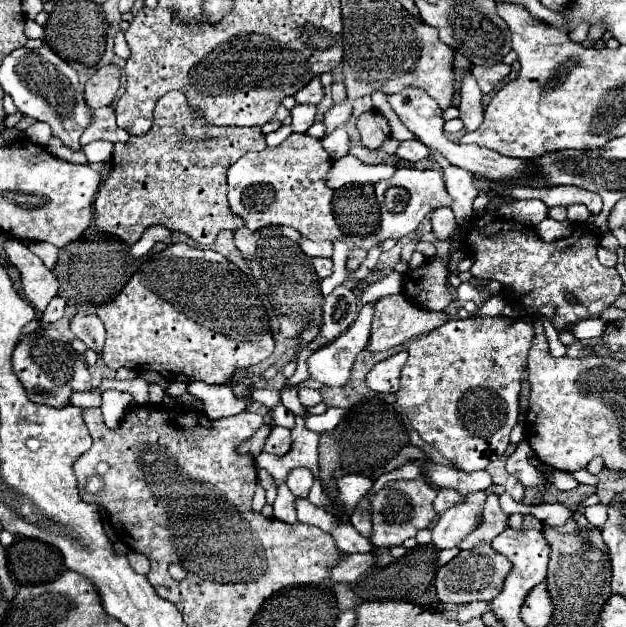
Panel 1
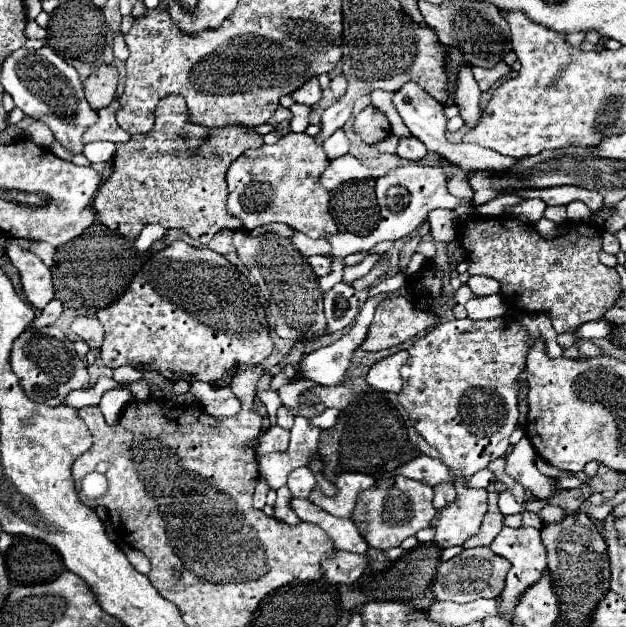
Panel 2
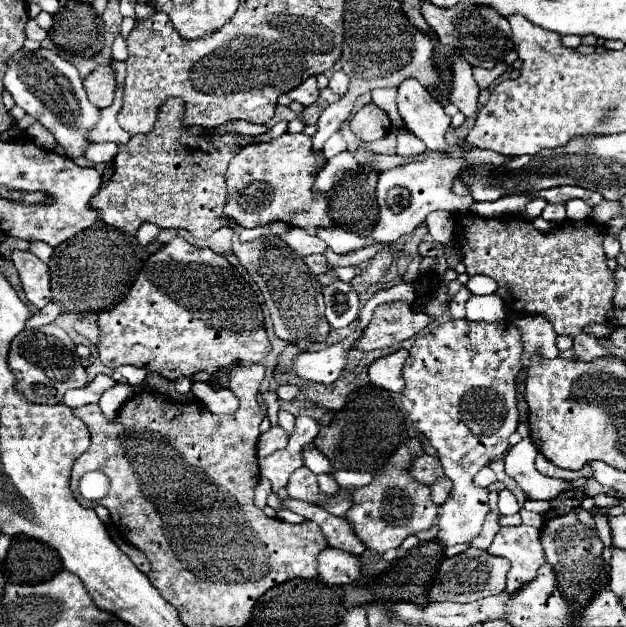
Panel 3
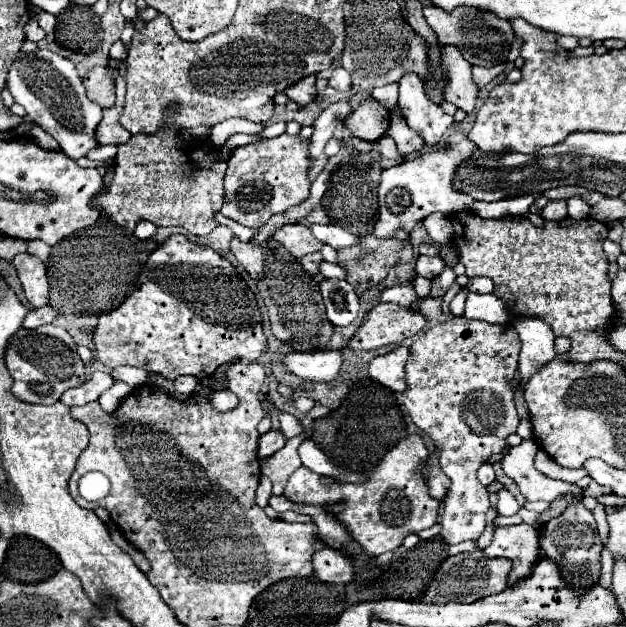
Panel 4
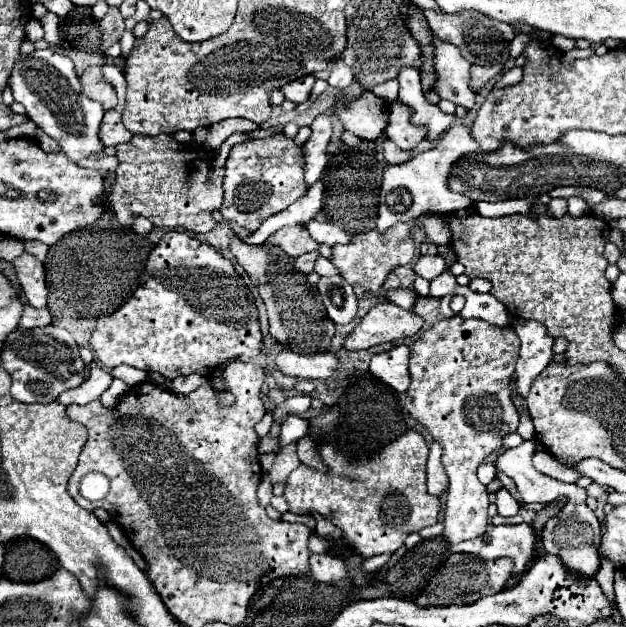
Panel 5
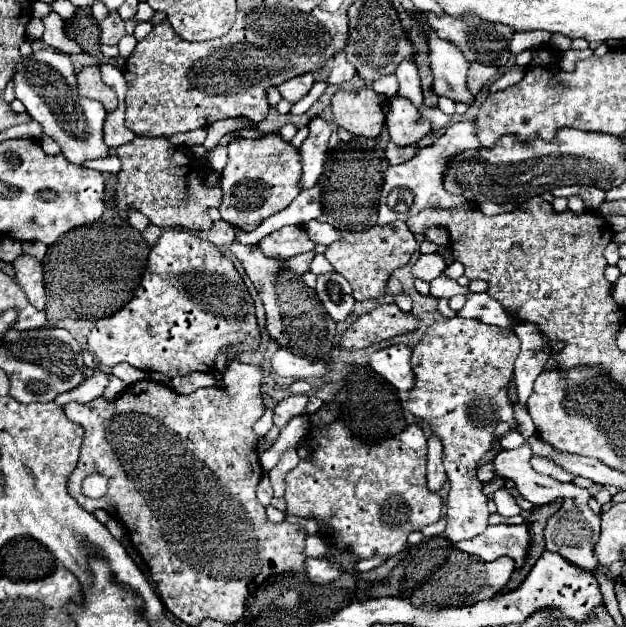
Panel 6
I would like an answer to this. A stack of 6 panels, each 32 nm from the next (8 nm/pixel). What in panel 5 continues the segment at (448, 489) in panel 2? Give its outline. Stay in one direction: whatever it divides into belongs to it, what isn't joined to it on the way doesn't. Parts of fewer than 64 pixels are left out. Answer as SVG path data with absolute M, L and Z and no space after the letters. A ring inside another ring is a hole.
M432 442L430 456L428 456L428 468L426 468L426 474L428 474L428 492L432 496L440 496L448 488L448 476L446 476L442 464L440 464L440 456L442 456L440 444Z

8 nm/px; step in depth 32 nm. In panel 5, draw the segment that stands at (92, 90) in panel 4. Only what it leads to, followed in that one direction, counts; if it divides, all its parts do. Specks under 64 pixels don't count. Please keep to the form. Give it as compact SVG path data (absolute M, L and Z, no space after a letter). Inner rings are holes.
M100 66L86 68L86 72L80 76L80 82L82 82L82 86L84 86L84 96L88 96L90 100L100 102L106 110L110 110L110 108L116 106L116 92L114 92L112 84L108 84L108 82L104 80Z

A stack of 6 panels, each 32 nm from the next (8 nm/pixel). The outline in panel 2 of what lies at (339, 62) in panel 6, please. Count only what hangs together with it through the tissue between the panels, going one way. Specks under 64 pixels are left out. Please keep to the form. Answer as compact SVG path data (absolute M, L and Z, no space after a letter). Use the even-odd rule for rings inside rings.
M336 76L336 78L332 78L332 82L330 82L330 90L332 90L334 98L340 100L340 98L346 94L346 78L344 78L344 76Z

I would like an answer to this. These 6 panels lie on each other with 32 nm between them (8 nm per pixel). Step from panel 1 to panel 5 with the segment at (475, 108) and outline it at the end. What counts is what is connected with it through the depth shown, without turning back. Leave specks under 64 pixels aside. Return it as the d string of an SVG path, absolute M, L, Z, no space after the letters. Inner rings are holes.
M434 38L436 48L436 72L438 84L436 90L440 98L454 102L466 110L472 110L476 104L476 92L470 86L470 62L460 54L460 50L448 42Z

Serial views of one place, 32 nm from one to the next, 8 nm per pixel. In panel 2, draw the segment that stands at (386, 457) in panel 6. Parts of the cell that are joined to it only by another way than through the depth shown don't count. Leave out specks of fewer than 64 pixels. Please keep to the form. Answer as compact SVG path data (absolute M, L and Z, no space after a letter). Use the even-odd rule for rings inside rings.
M296 468L288 476L288 488L294 498L308 498L314 488L314 472L310 468ZM392 478L392 480L386 480L380 488L366 490L358 498L354 516L358 520L368 522L368 532L364 532L362 536L366 538L370 548L388 550L388 548L400 546L408 536L414 536L418 530L428 528L432 524L432 520L436 518L432 498L434 498L432 486L418 480Z

